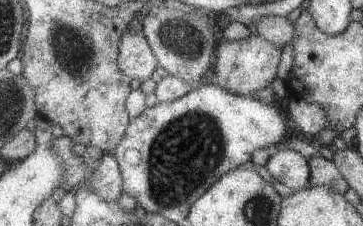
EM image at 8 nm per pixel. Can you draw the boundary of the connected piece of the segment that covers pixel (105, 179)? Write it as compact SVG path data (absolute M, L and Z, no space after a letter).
M104 153L102 156L101 165L93 174L91 178L91 188L101 194L105 200L119 200L121 194L125 194L125 188L123 188L123 174L121 174L121 166L116 158L115 154Z

